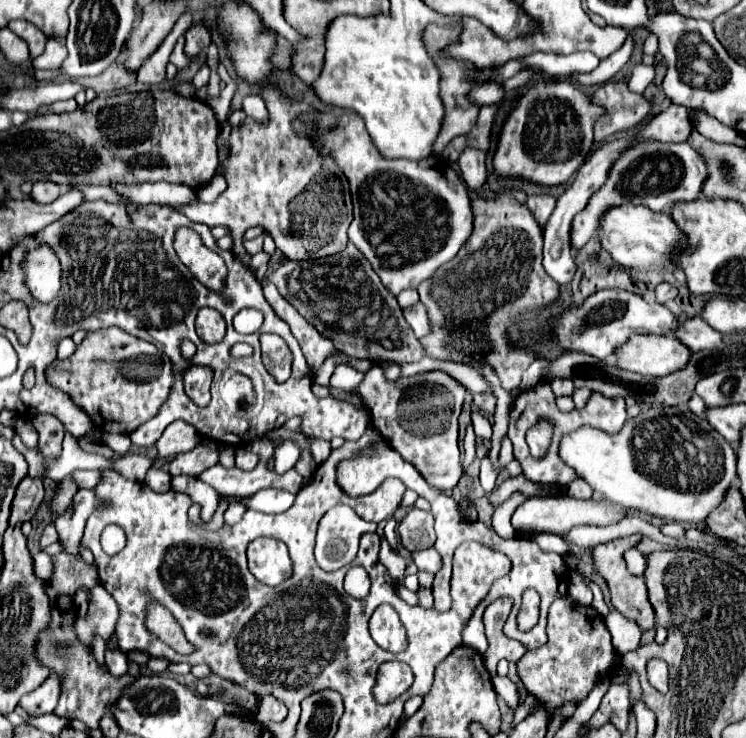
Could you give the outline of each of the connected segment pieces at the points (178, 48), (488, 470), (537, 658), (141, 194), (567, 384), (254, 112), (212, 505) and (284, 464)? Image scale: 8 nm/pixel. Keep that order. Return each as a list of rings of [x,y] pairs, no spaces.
[[[179,37],[177,45],[175,45],[173,53],[171,53],[171,63],[173,63],[177,69],[183,69],[183,67],[189,63],[189,59],[187,59],[187,57],[185,57],[185,53],[183,53],[183,45],[185,45],[185,39],[183,39],[183,37]]]
[[[483,459],[483,463],[481,463],[481,485],[483,485],[483,489],[487,491],[487,493],[491,493],[493,489],[495,489],[495,481],[497,481],[497,473],[495,473],[495,469],[491,467],[491,463],[489,463],[489,459]]]
[[[571,597],[553,601],[547,615],[547,635],[549,641],[543,647],[527,651],[521,657],[517,671],[527,691],[533,693],[553,713],[567,701],[581,703],[599,677],[613,673],[617,657],[603,617],[593,607],[579,605]]]
[[[159,181],[155,185],[113,185],[115,191],[141,203],[163,203],[163,205],[187,205],[187,201],[197,201],[195,191],[185,185],[167,185]]]
[[[555,377],[551,381],[551,385],[553,385],[553,391],[555,391],[557,397],[561,397],[561,395],[573,395],[573,389],[575,389],[573,381],[565,379],[565,377]]]
[[[249,95],[249,97],[245,97],[245,99],[243,99],[243,111],[245,111],[249,117],[253,117],[255,121],[257,121],[257,119],[259,119],[261,123],[267,121],[267,115],[259,115],[259,95]]]
[[[187,475],[171,477],[171,489],[189,495],[191,501],[201,507],[203,521],[209,521],[213,517],[215,509],[219,507],[219,501],[221,501],[221,495],[217,491],[213,491],[213,487],[209,487],[207,483],[195,479],[195,477],[187,477]]]
[[[285,441],[279,449],[275,449],[275,471],[285,473],[293,469],[297,459],[299,459],[299,447],[291,441]]]

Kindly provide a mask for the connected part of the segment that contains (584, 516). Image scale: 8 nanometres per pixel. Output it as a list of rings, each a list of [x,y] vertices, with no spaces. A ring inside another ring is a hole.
[[[569,495],[563,497],[529,497],[523,505],[519,505],[513,513],[511,523],[521,533],[553,533],[563,537],[575,525],[611,525],[621,521],[625,515],[621,509],[611,503],[595,503],[591,499],[573,499]]]

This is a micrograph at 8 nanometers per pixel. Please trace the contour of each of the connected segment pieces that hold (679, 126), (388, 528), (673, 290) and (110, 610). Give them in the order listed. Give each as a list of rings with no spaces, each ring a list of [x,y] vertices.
[[[673,103],[667,111],[655,115],[639,133],[639,137],[655,137],[659,141],[687,141],[689,127],[689,109],[685,105]]]
[[[389,519],[384,528],[384,538],[387,539],[393,551],[397,553],[398,536],[396,533],[397,521]]]
[[[661,283],[657,285],[655,295],[657,295],[657,303],[669,303],[677,297],[677,287],[673,287],[671,283]]]
[[[95,585],[91,589],[91,603],[85,617],[75,617],[73,629],[77,639],[83,641],[93,653],[93,637],[109,639],[115,633],[115,623],[119,619],[119,605],[115,599],[103,589],[103,585]]]

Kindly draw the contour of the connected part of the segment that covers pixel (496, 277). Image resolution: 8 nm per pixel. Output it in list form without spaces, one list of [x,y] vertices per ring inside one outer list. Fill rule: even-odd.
[[[499,197],[491,201],[481,201],[479,205],[475,199],[473,209],[475,209],[475,229],[469,241],[463,245],[463,249],[457,253],[453,261],[443,265],[443,269],[437,269],[431,279],[423,281],[417,287],[421,295],[421,303],[427,309],[429,327],[431,327],[431,333],[421,339],[421,345],[425,353],[433,359],[469,363],[473,367],[477,365],[493,367],[497,377],[501,379],[503,389],[511,391],[519,387],[523,371],[537,359],[537,355],[533,351],[515,351],[515,343],[511,343],[507,335],[507,327],[517,323],[523,315],[553,305],[559,299],[559,285],[545,273],[541,265],[543,229],[539,227],[527,205],[521,205],[511,197]],[[481,325],[491,325],[491,335],[479,331],[477,327]]]

